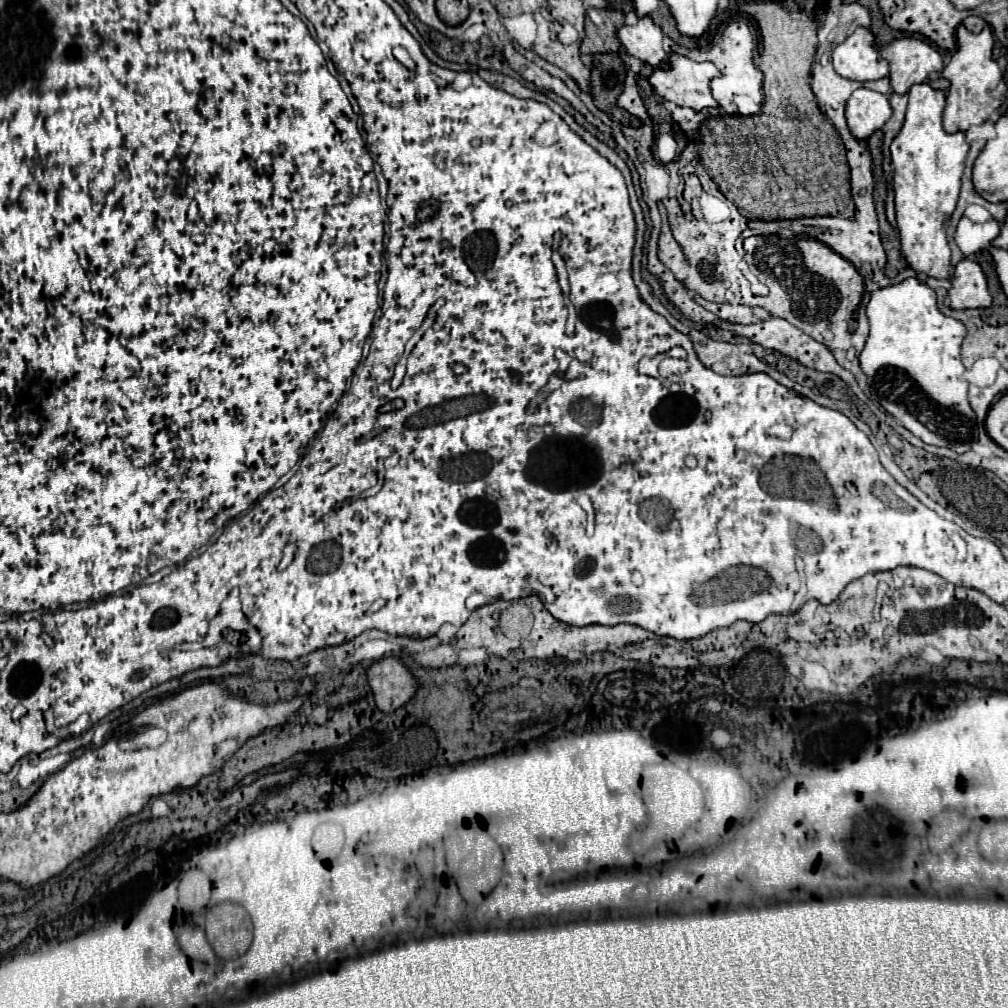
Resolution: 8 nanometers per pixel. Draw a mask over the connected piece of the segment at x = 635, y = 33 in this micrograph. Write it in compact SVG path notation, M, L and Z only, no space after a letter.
M649 16L639 18L635 26L621 26L619 40L631 56L651 64L655 69L670 68L669 55L663 50L663 32Z

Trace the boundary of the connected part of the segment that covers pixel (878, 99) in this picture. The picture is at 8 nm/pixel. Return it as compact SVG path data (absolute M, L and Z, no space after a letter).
M857 88L847 100L847 124L857 140L867 140L875 130L879 130L891 118L889 98L881 92L869 88Z

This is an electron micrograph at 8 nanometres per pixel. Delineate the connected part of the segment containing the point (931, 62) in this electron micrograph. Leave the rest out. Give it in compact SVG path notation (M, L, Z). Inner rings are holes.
M909 36L897 38L881 50L881 56L891 66L889 70L891 88L897 94L909 92L909 88L915 82L917 84L929 82L933 88L941 88L941 90L949 86L949 80L941 76L943 56L927 40L909 38Z

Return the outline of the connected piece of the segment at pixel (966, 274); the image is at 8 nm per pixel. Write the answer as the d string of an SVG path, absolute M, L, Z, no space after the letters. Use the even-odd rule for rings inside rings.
M963 258L953 272L949 304L955 310L987 308L991 306L991 294L987 290L987 278L975 260Z

